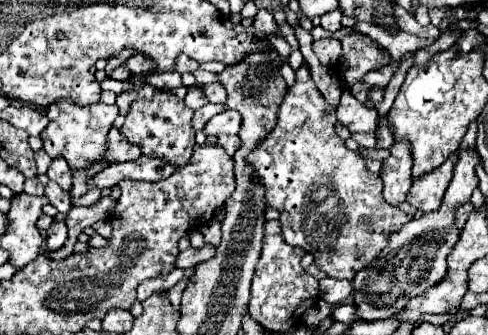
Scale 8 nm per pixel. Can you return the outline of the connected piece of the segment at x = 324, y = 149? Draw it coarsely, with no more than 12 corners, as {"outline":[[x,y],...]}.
{"outline":[[296,71],[248,155],[282,235],[352,281],[414,217]]}

